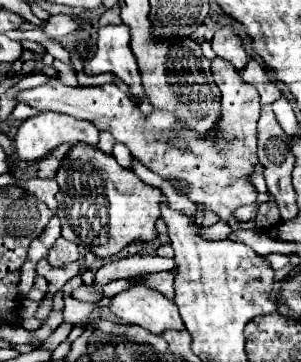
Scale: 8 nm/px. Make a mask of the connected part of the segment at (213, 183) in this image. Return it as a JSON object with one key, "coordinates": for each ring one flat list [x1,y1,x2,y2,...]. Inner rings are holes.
{"coordinates":[[216,57,212,61,214,83,220,89,220,119,210,131,210,135,194,135,190,127,178,121,170,111,152,111,144,115,130,97,120,91,116,85,108,83,102,87,68,87,60,79,52,79,40,87,22,91,18,95,20,103,26,103,38,111,54,111,72,115,76,119,90,121,98,127,98,131,110,131,116,141,124,143,132,157,146,165,150,171,160,175,162,179,178,179,188,185,186,195,192,203,202,205,206,211,218,215,222,223,228,223,236,229,272,229,282,217,278,215,258,215,258,219,250,223,238,223,232,211,240,205,250,205,256,201,258,191,250,183,250,175,254,173,256,159,256,123,260,119,260,97,254,85,242,81,240,71]]}

